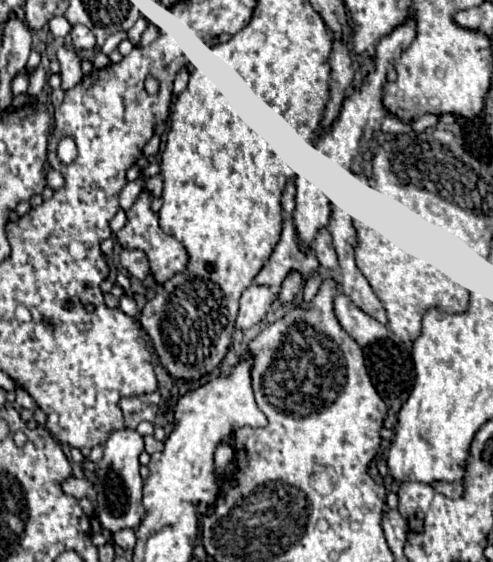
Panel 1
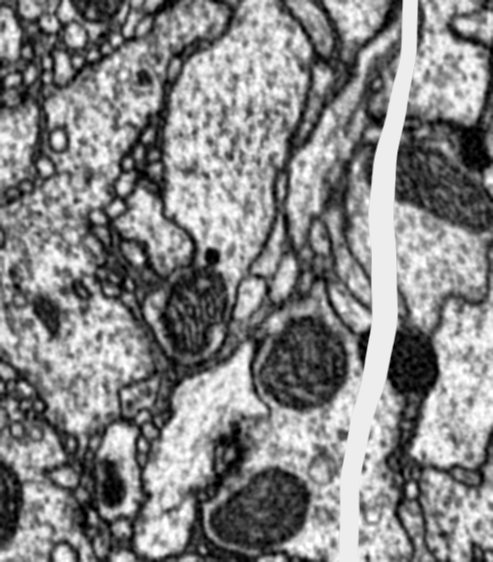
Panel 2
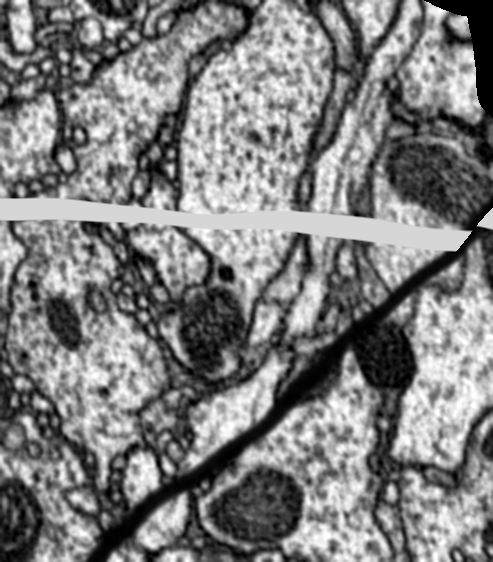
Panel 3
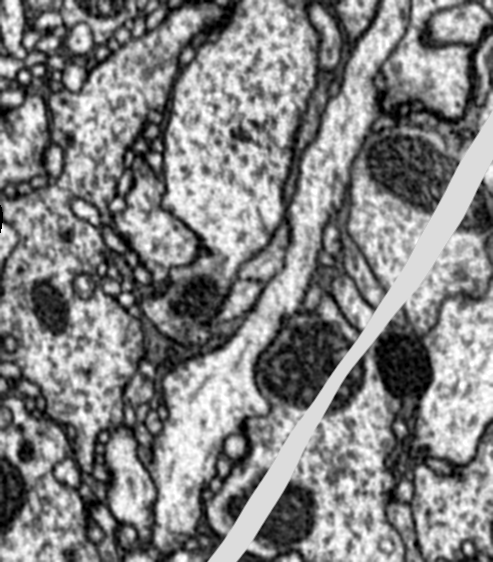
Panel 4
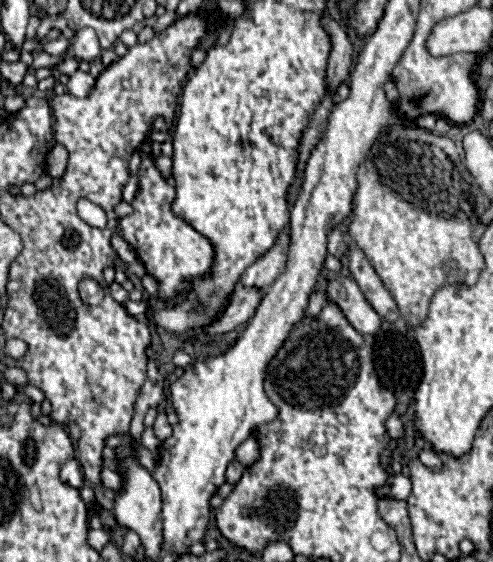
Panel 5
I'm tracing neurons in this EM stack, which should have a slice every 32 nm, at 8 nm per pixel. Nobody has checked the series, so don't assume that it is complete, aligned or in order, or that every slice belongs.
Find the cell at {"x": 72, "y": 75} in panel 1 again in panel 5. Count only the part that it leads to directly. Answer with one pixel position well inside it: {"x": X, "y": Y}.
{"x": 81, "y": 85}

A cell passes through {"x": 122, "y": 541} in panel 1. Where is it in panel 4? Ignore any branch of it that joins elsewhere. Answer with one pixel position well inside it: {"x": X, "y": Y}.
{"x": 127, "y": 536}

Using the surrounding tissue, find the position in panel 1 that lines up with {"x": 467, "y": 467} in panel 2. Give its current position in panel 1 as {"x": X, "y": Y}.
{"x": 446, "y": 478}

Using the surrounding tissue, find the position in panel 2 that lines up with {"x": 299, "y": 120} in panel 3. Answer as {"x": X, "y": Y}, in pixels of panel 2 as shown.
{"x": 277, "y": 118}

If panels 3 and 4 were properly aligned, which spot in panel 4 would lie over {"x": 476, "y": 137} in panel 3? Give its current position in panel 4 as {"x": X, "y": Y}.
{"x": 454, "y": 130}

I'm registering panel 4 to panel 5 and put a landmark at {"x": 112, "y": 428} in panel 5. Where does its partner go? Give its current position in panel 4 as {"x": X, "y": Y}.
{"x": 105, "y": 423}

